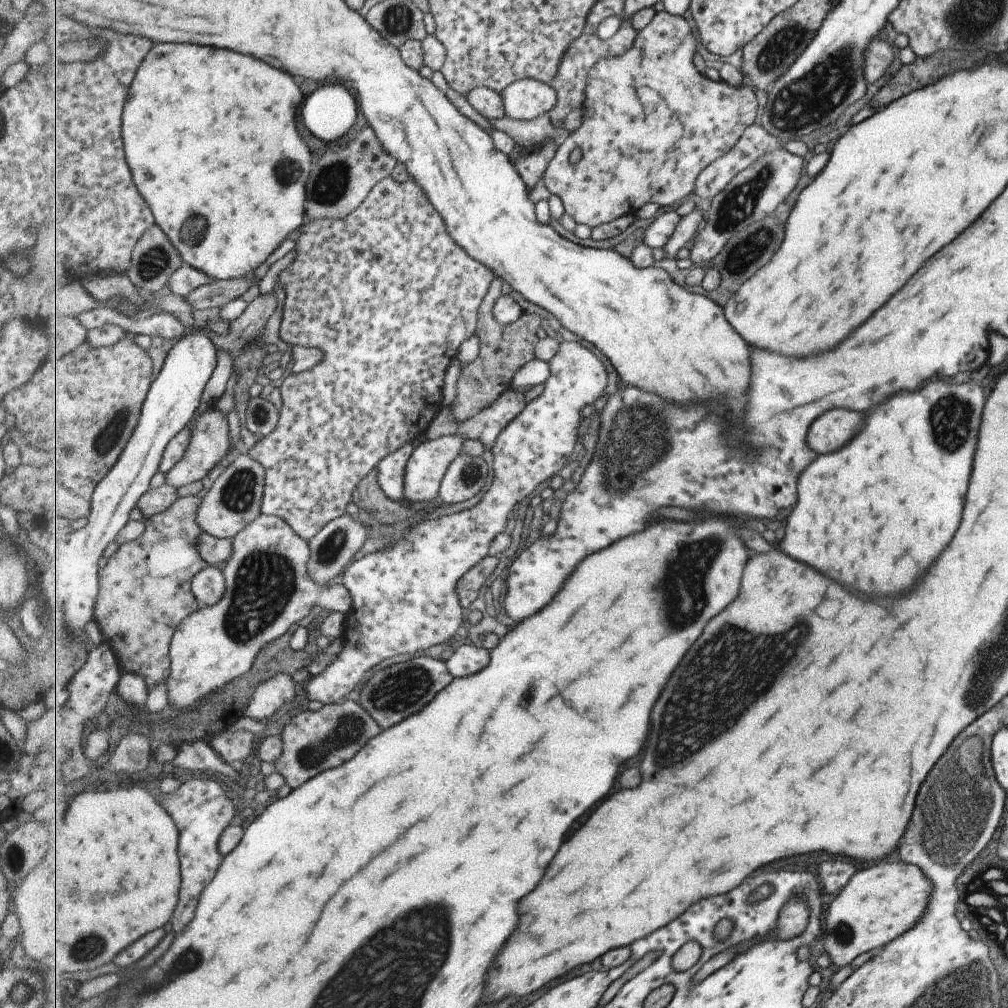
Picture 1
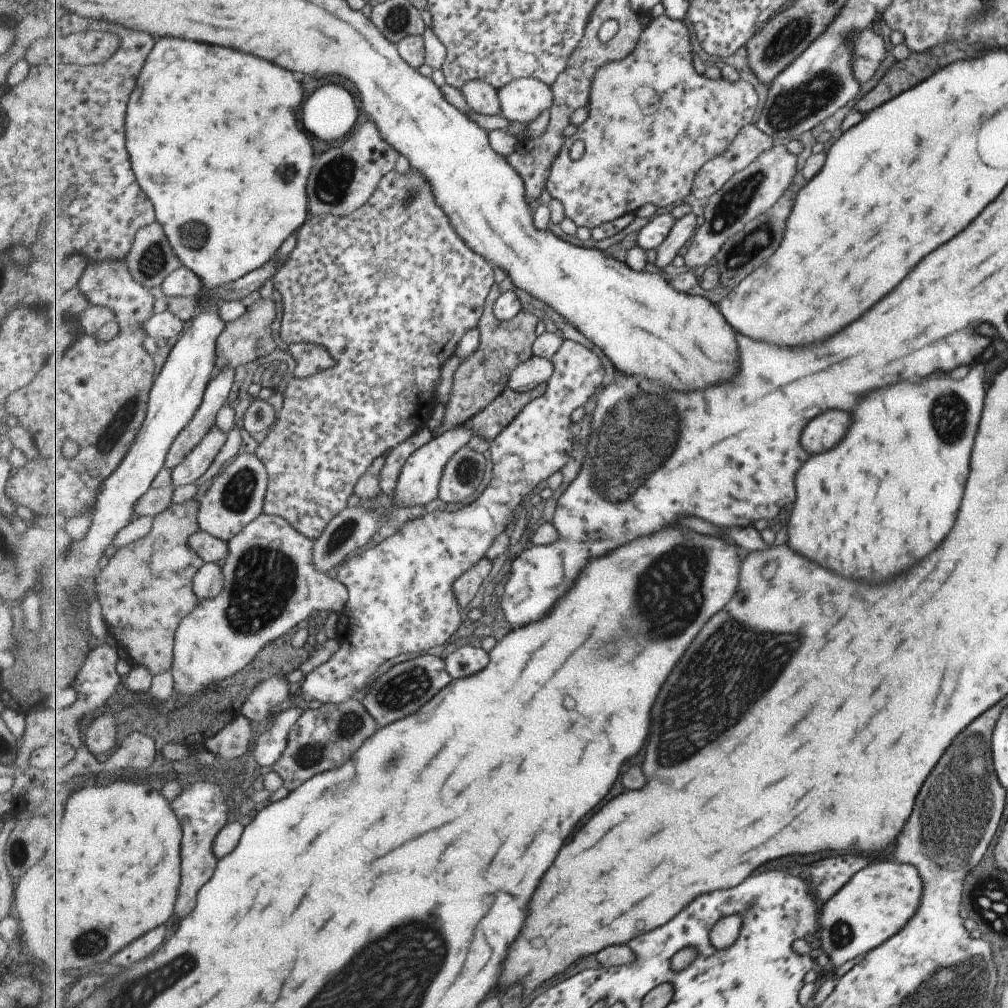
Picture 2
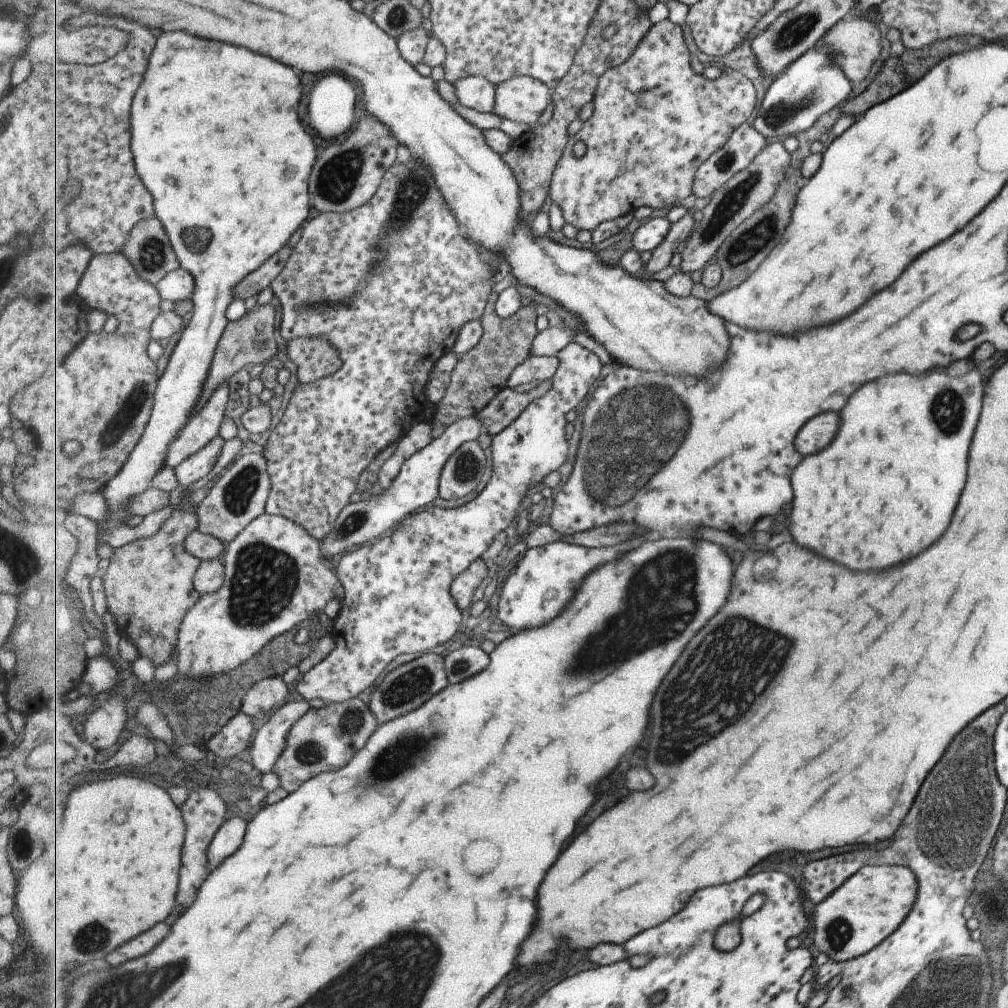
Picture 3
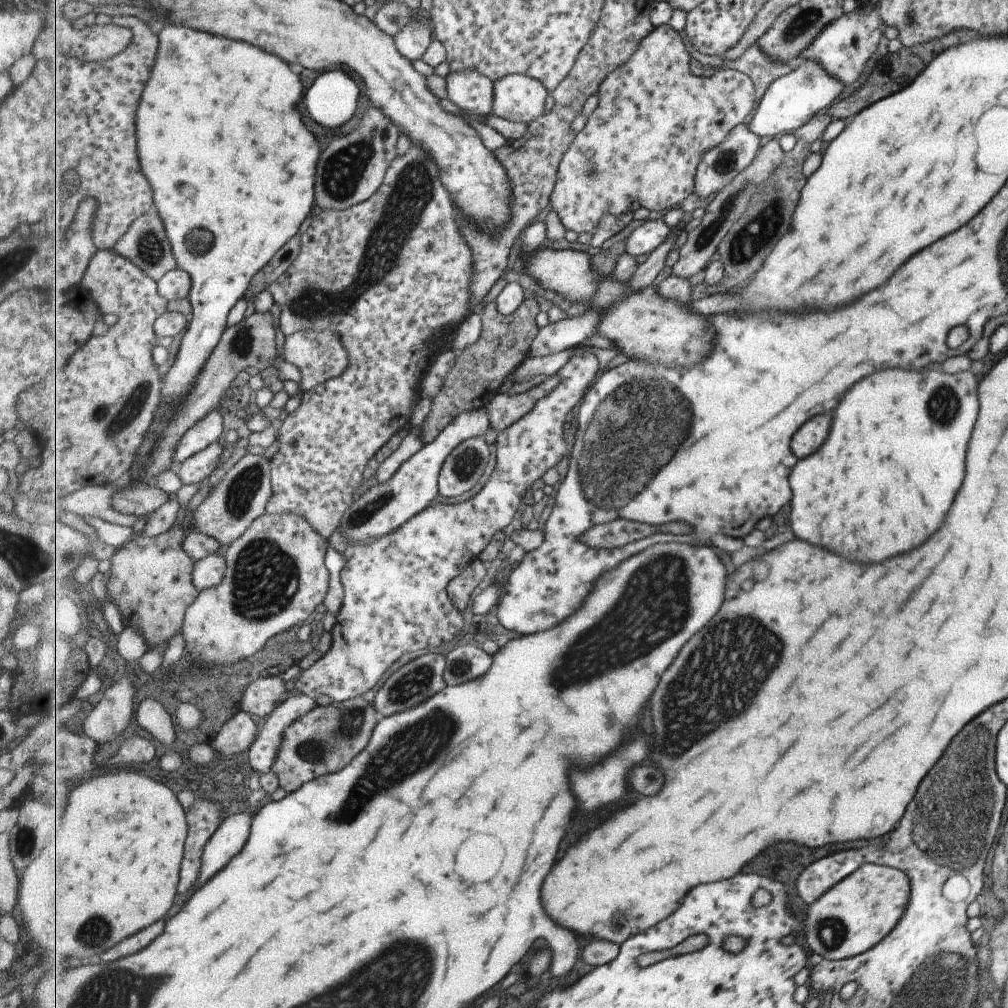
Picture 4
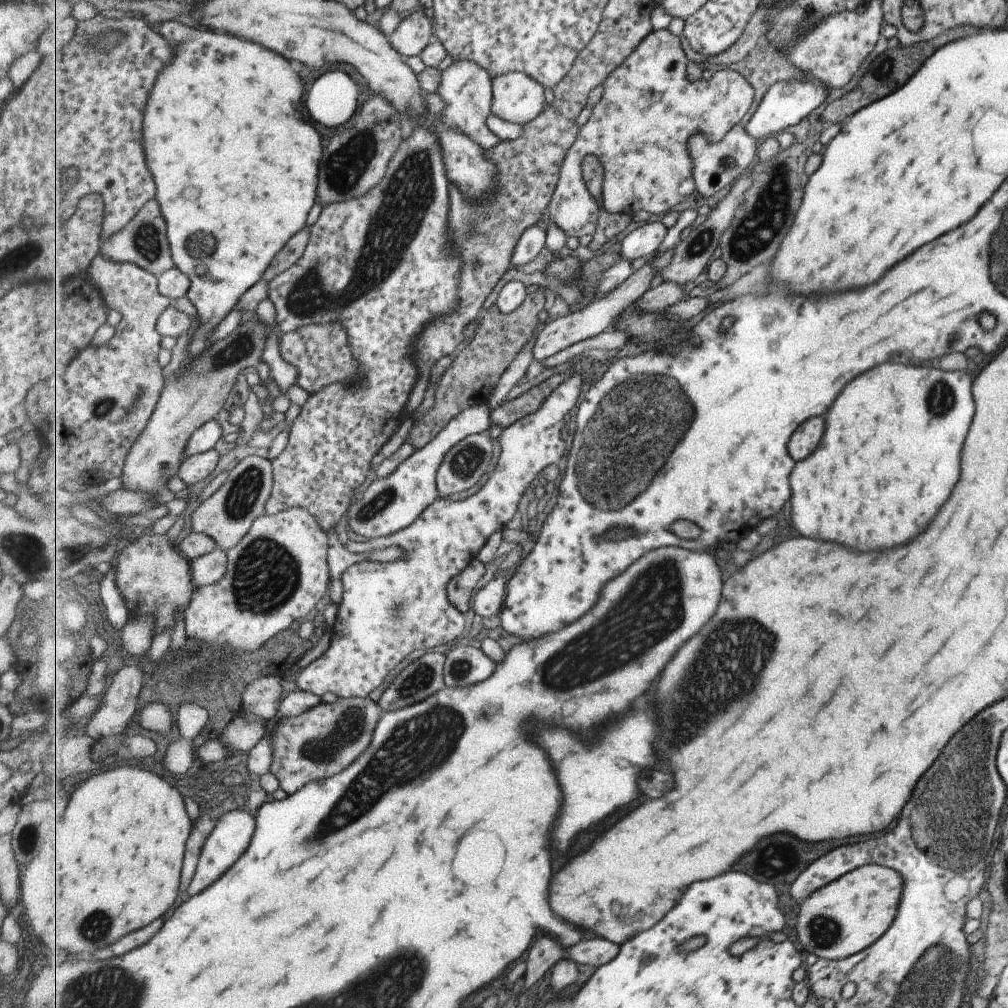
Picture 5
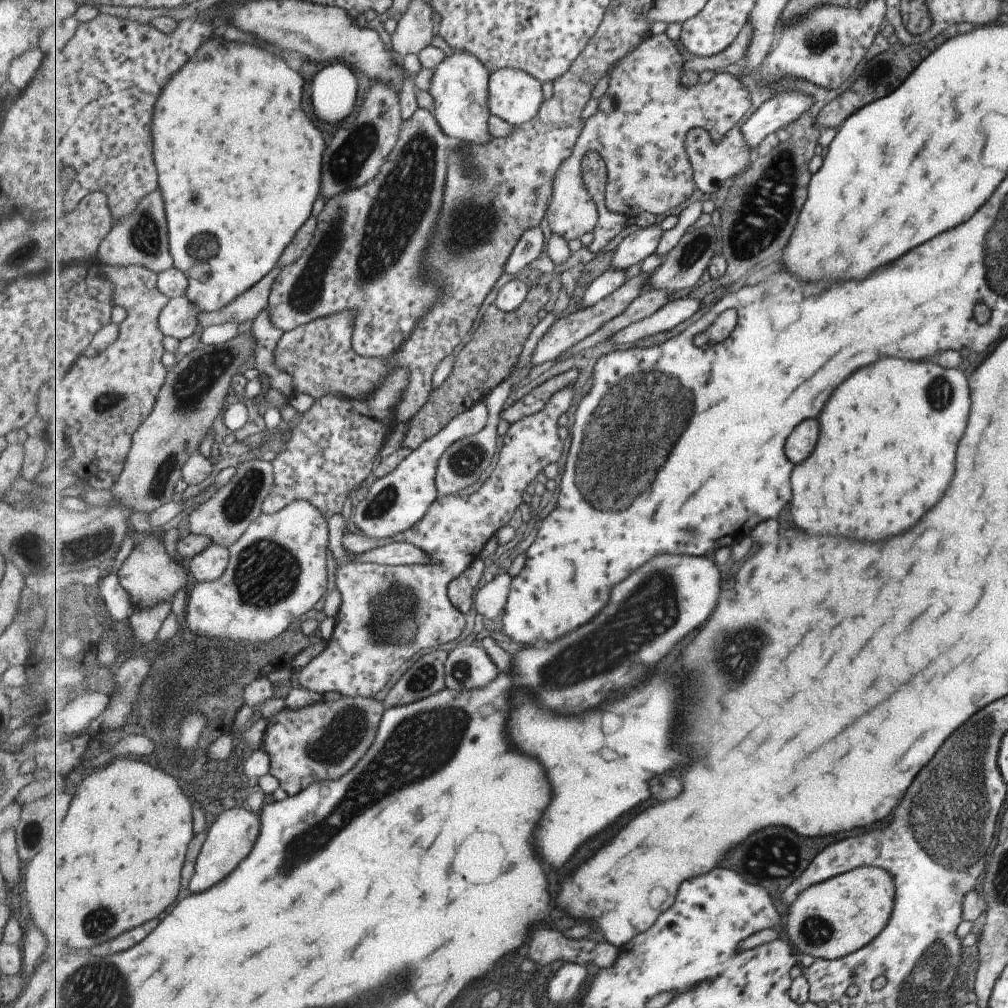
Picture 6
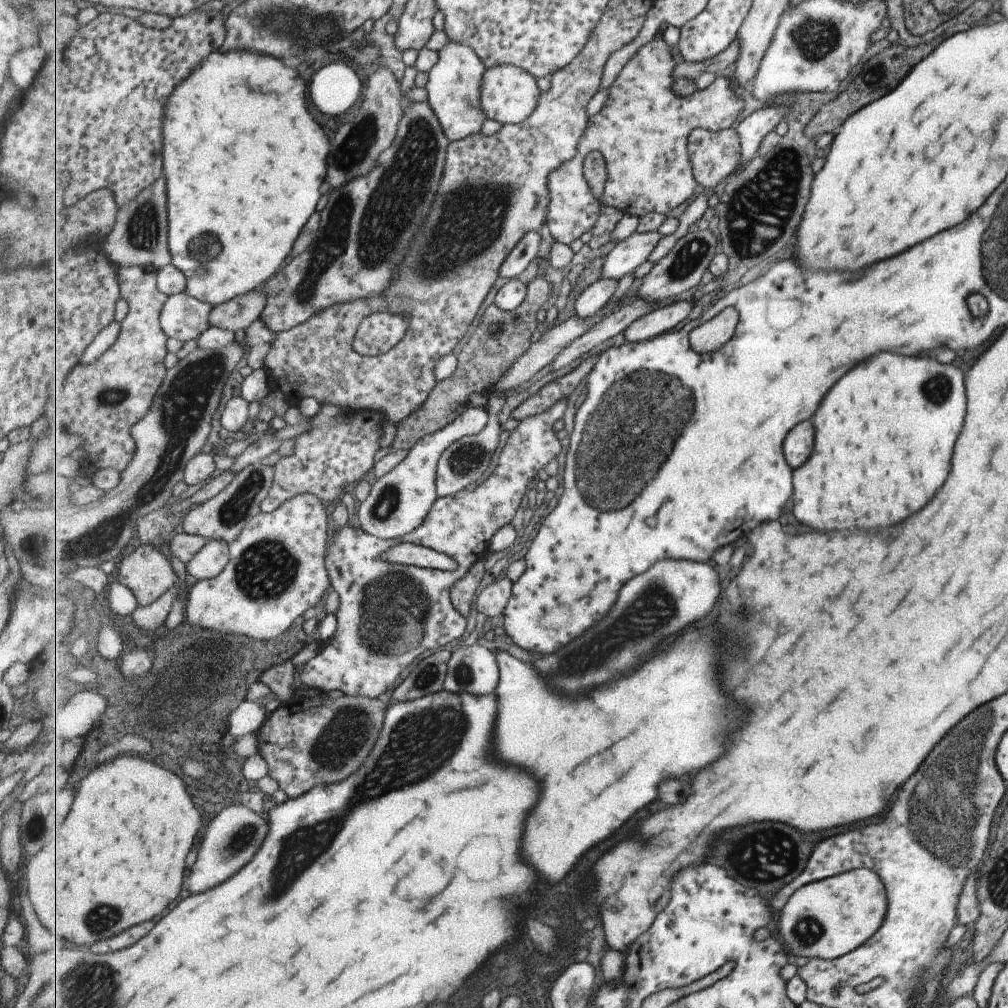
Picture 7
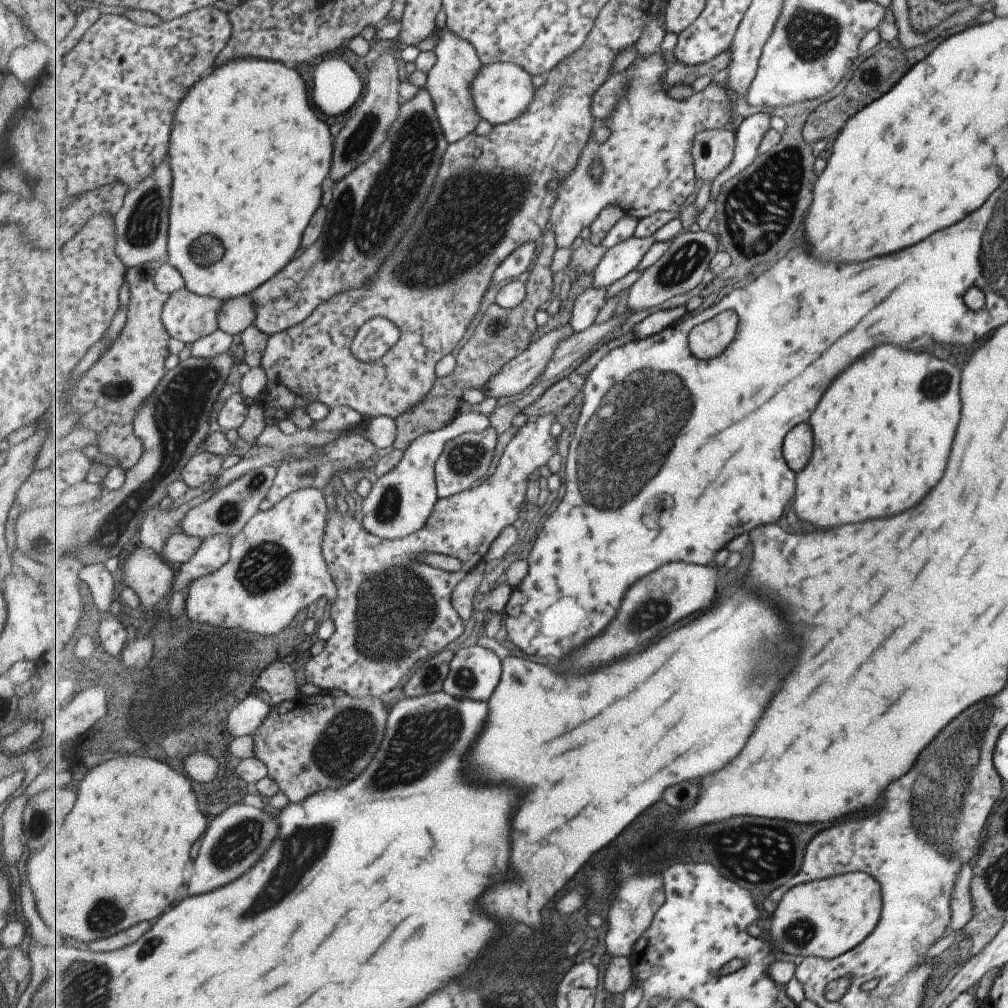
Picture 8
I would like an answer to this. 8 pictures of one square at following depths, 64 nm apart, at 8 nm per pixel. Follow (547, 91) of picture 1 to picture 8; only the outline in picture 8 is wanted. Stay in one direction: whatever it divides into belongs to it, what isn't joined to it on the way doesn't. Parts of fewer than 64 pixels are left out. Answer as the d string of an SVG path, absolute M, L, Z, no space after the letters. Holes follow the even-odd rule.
M502 61L493 65L484 65L472 83L476 112L492 126L509 123L520 118L536 97L531 75L516 63Z

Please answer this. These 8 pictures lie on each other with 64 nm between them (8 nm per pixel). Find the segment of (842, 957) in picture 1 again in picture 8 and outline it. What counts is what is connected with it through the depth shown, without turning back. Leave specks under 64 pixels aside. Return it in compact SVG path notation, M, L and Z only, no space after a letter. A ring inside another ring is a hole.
M863 872L846 873L792 887L781 900L770 924L776 951L801 957L833 959L856 948L874 929L880 916L880 891L876 880Z

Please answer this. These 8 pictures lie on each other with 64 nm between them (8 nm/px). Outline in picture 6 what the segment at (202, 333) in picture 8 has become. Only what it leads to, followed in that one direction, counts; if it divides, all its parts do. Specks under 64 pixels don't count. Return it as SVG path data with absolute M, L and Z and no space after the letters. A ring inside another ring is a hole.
M187 296L173 298L165 306L160 315L160 328L164 336L174 337L175 339L185 340L195 334L199 328L199 316L205 311L194 304Z

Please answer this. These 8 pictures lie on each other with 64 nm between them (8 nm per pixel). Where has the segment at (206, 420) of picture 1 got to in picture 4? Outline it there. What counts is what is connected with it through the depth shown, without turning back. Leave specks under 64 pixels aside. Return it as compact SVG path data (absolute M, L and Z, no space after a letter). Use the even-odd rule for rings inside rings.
M217 441L209 448L190 456L178 466L176 473L183 484L199 484L201 480L211 476L213 470L217 469L221 462L223 446Z

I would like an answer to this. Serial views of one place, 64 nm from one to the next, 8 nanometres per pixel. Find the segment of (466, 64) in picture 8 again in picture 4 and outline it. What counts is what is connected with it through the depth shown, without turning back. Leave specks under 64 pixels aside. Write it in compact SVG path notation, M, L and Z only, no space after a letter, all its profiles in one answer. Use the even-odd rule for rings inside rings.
M478 70L449 72L445 79L448 98L465 112L462 117L479 132L485 146L493 151L505 146L510 140L481 120L494 112L496 84L492 79Z

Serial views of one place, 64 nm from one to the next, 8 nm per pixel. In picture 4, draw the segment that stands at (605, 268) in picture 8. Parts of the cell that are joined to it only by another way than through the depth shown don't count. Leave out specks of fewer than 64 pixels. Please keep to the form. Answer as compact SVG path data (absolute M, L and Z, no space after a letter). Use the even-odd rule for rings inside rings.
M645 220L643 226L639 226L627 241L627 252L631 256L643 256L651 254L656 248L659 248L669 237L671 228L665 220Z

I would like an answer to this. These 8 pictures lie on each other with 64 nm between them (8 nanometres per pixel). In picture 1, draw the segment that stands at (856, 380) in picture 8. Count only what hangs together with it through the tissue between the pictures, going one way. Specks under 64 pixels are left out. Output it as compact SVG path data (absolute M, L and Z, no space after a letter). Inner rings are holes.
M983 366L975 372L971 372L969 382L963 382L963 384L951 384L945 380L929 380L923 388L919 388L915 392L899 390L897 394L889 396L885 402L881 402L873 410L869 410L865 414L863 428L841 450L837 450L833 454L823 454L821 458L817 458L817 462L813 462L813 466L809 466L809 470L805 470L805 474L801 474L799 502L797 502L795 510L791 511L791 518L787 522L787 536L777 548L787 550L797 560L817 566L817 570L821 570L821 574L829 574L829 578L839 582L841 586L863 592L867 596L895 596L899 592L907 592L911 588L911 584L915 582L915 578L921 576L923 568L927 568L939 556L939 552L949 544L949 540L959 524L963 496L965 496L965 488L967 488L967 480L969 480L969 472L971 472L973 442L977 438L979 414L981 414L983 400L985 400L979 382L987 374L987 370L989 368Z

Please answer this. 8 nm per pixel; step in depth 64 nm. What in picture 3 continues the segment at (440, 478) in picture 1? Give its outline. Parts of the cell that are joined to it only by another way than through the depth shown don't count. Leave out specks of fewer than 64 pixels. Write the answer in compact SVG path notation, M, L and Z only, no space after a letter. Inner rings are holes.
M478 414L455 422L453 426L445 430L445 434L433 439L429 446L416 452L404 464L404 468L401 469L399 476L389 490L383 490L381 495L375 495L366 500L349 503L337 516L332 534L329 534L329 537L321 542L321 554L324 554L325 562L331 562L332 558L351 546L368 545L371 540L379 538L395 524L399 526L409 514L413 514L419 508L425 509L429 502L440 497L440 478L449 458L466 442L477 440L484 431L485 423L481 422Z

